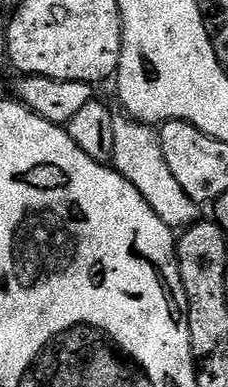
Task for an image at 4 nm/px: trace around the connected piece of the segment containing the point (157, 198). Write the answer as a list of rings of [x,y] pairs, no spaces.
[[[128,116],[115,117],[115,152],[111,165],[127,180],[131,180],[135,188],[139,188],[139,196],[143,196],[143,200],[155,208],[163,224],[170,226],[174,232],[198,221],[198,203],[193,202],[187,192],[183,192],[171,168],[167,168],[167,160],[163,160],[160,133],[152,125]]]

